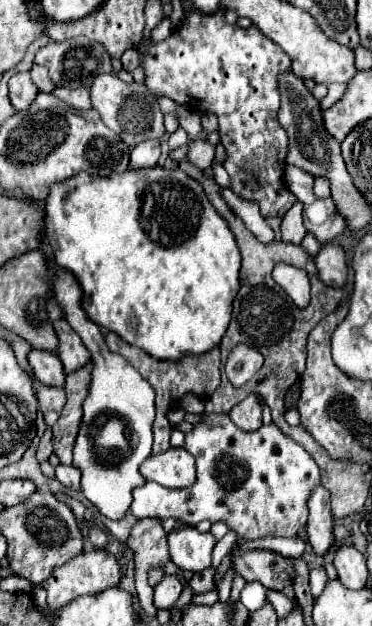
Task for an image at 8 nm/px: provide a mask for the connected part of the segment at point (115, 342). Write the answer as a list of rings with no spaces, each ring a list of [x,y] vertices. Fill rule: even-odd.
[[[107,333],[105,335],[105,343],[107,347],[117,353],[117,355],[125,355],[125,359],[143,375],[143,379],[147,379],[151,383],[151,387],[155,389],[155,407],[157,407],[157,415],[155,415],[155,423],[153,423],[153,453],[163,453],[167,451],[171,445],[169,445],[169,433],[171,433],[171,423],[167,419],[167,413],[177,409],[181,405],[181,399],[187,395],[187,393],[193,393],[197,395],[199,399],[209,399],[211,393],[219,387],[221,379],[219,379],[219,349],[211,349],[203,355],[197,355],[197,357],[183,357],[183,359],[177,359],[177,361],[159,361],[159,359],[153,359],[151,355],[147,355],[145,351],[137,349],[137,347],[131,347],[127,345],[117,333]]]

